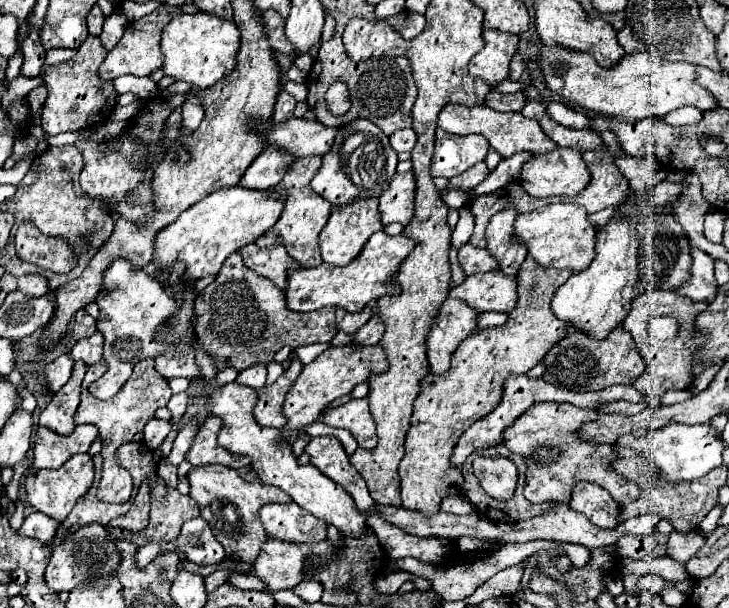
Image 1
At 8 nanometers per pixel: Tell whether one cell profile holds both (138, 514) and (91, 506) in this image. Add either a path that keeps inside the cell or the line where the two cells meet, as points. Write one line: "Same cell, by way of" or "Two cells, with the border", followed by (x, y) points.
Two cells, with the border (110, 529), (109, 523), (113, 519), (123, 516), (132, 508), (134, 498), (136, 498), (142, 483)

